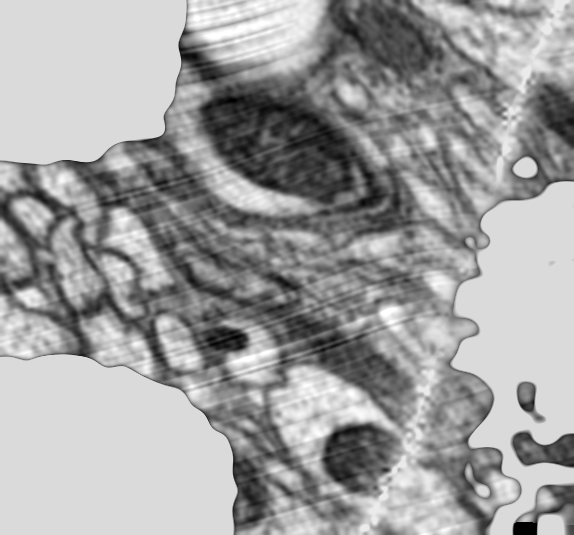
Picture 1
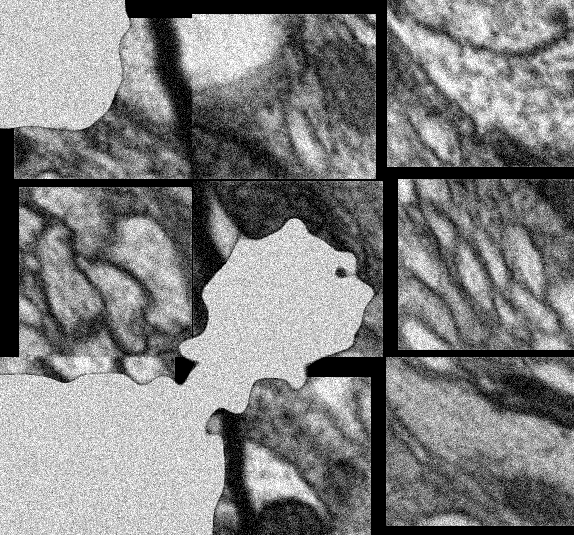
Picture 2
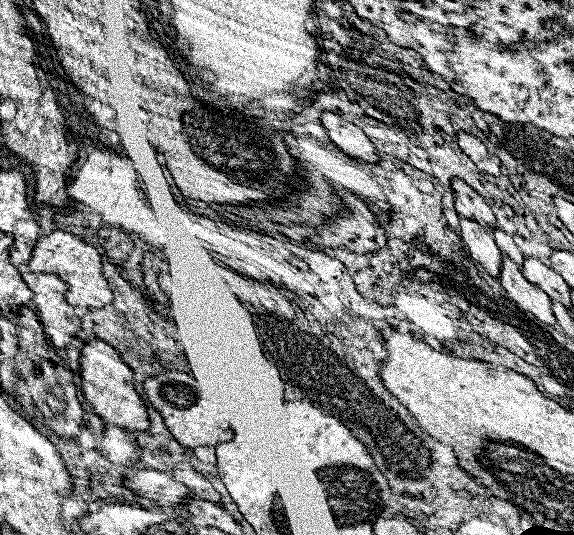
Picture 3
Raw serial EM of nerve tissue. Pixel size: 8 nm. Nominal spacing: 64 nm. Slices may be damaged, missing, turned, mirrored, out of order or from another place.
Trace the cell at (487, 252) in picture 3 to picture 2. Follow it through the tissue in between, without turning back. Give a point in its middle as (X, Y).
(448, 236)

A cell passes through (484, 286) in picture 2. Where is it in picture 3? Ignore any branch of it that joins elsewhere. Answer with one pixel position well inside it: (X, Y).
(528, 296)

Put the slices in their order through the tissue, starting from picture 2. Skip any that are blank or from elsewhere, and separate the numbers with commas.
2, 1, 3

